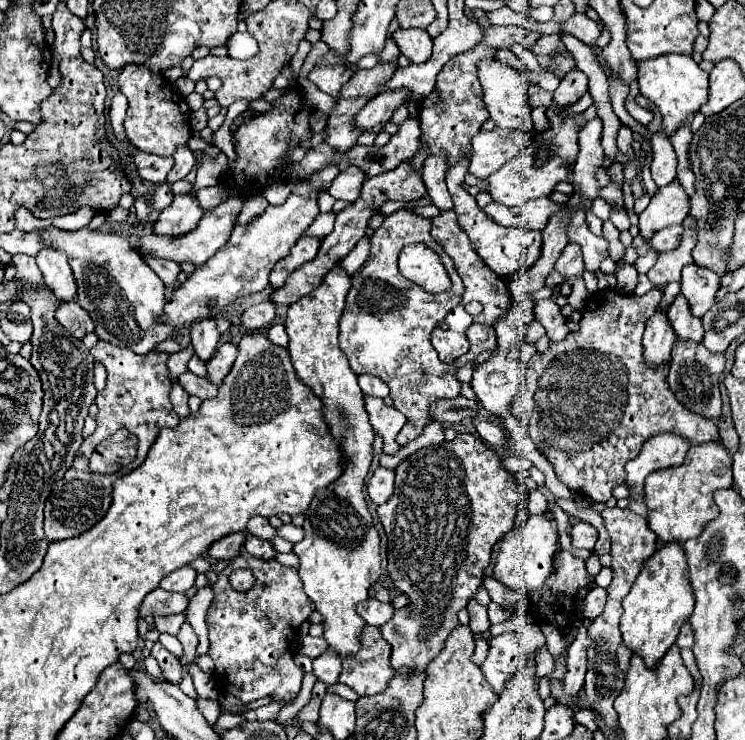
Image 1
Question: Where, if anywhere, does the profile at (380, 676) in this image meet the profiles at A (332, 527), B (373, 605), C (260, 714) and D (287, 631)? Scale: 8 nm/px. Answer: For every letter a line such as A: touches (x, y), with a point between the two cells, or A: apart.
A: touches (358, 642)
B: touches (372, 625)
C: apart
D: apart

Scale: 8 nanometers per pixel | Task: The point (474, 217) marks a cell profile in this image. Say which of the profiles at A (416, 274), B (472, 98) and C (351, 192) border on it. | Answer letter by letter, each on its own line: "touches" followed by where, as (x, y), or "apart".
A: apart
B: touches (457, 158)
C: apart

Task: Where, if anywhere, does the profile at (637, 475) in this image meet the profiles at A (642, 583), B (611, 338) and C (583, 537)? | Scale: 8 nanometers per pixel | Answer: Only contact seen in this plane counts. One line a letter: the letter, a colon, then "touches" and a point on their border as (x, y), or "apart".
A: apart
B: touches (642, 447)
C: apart

